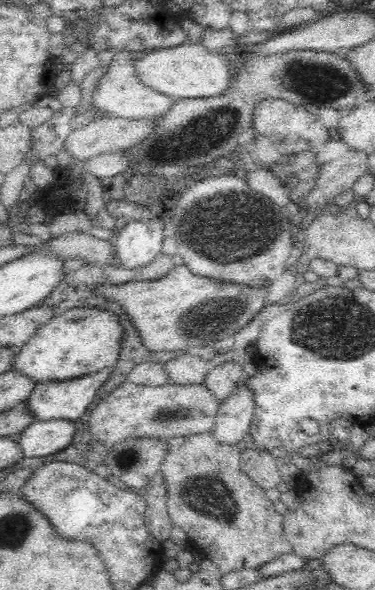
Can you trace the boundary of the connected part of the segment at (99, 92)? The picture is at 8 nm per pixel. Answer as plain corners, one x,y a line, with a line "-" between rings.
116,51
109,64
109,70
94,86
92,105
96,110
115,114
117,118
153,119
159,114
165,114
171,108
173,98
145,88
139,82
132,65
133,56
129,51

